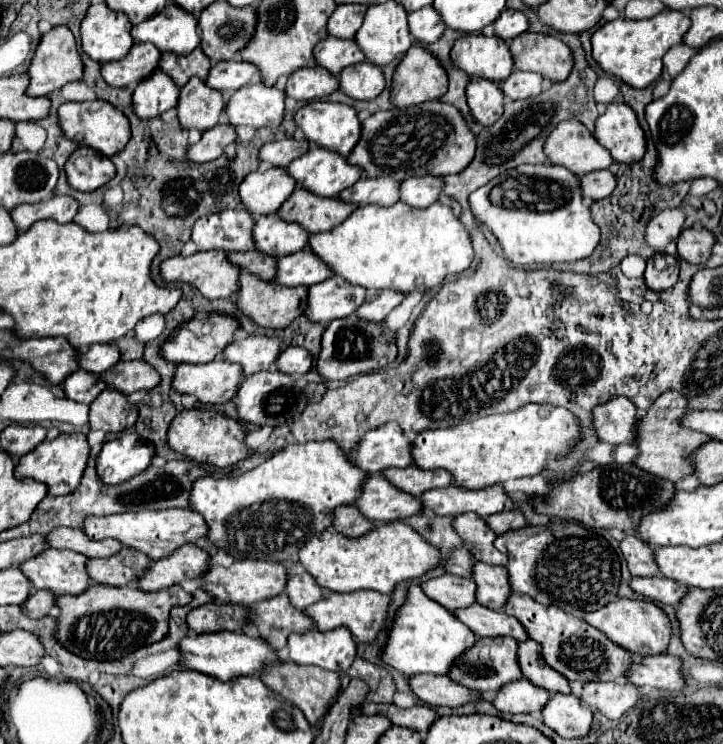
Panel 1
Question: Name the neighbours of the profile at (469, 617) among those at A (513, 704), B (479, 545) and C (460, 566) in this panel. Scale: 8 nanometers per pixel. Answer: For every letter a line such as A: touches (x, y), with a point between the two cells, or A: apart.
A: apart
B: apart
C: apart

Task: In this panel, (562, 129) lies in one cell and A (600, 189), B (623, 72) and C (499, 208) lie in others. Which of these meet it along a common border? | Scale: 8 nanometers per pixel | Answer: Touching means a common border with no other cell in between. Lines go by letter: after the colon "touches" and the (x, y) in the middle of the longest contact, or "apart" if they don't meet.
A: touches (593, 171)
B: apart
C: touches (563, 167)

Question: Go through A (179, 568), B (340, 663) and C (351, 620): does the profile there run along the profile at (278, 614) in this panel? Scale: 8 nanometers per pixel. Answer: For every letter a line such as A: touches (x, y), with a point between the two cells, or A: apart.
A: apart
B: touches (296, 632)
C: touches (312, 618)

